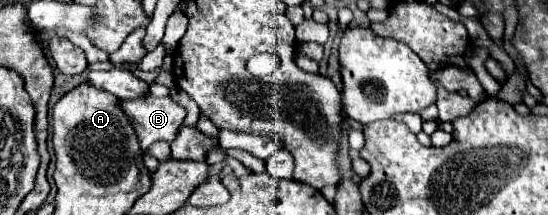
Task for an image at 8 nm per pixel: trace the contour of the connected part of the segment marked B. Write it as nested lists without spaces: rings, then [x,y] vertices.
[[[143,94],[141,98],[119,102],[143,150],[147,150],[153,142],[159,140],[173,142],[179,126],[185,120],[185,110],[177,102],[173,102],[171,96],[157,98],[153,94]]]

